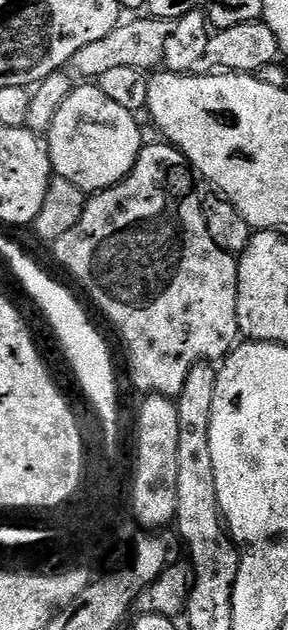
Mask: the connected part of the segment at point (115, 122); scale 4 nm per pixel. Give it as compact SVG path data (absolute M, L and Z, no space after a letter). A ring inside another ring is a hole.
M78 85L60 105L48 132L50 164L59 179L72 181L84 193L106 191L136 165L144 138L135 112L116 105L96 85Z

